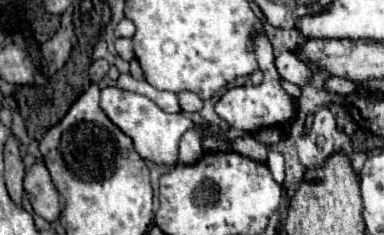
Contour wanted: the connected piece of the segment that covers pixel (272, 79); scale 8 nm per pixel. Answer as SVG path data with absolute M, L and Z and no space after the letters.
M254 31L252 33L252 45L254 45L254 51L256 51L256 57L258 57L258 65L260 65L260 71L264 73L264 81L262 85L254 87L254 85L244 85L244 87L232 87L228 91L224 91L224 95L218 99L216 103L216 113L228 121L228 125L236 127L236 129L242 129L246 133L254 133L262 127L272 127L272 125L286 125L288 121L292 121L294 117L294 101L292 97L280 87L280 75L274 67L274 55L272 55L272 45L266 37L266 33L262 31Z

